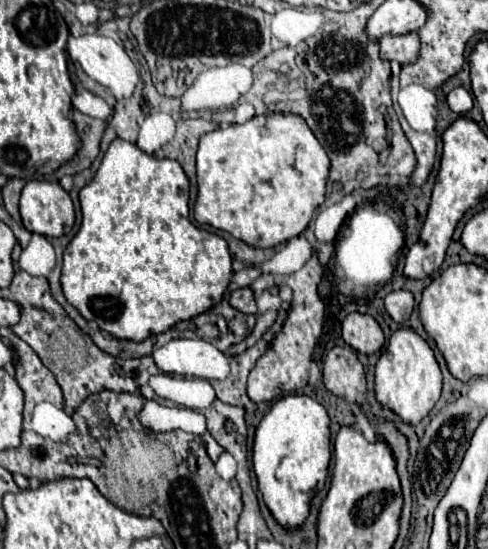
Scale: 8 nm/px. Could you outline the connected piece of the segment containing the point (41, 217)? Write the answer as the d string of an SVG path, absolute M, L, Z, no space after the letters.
M28 181L20 197L22 223L30 233L60 237L74 225L70 195L52 181Z

